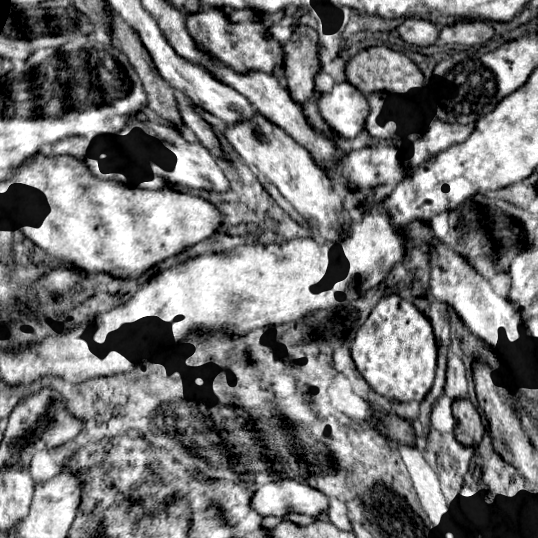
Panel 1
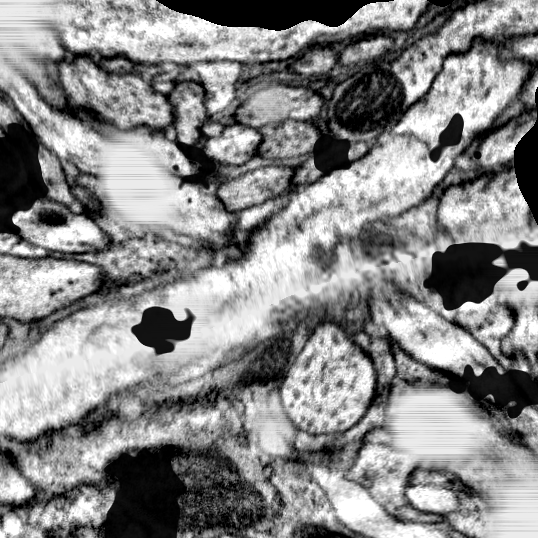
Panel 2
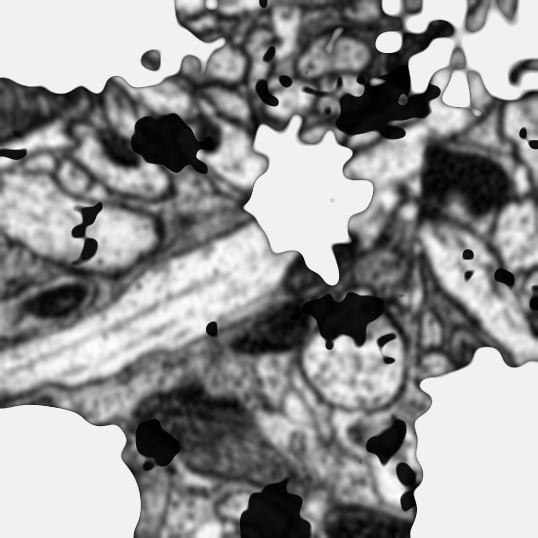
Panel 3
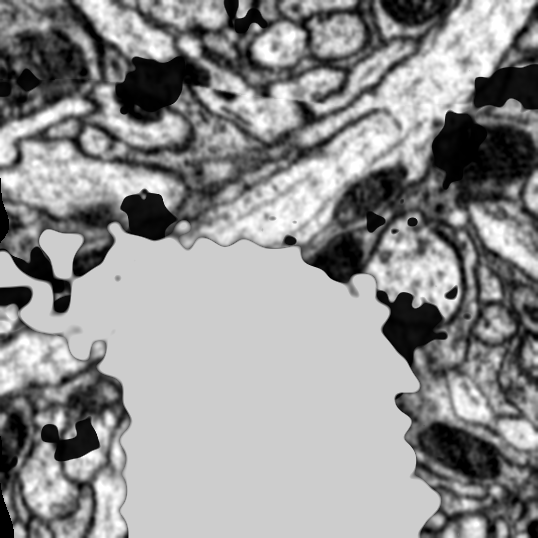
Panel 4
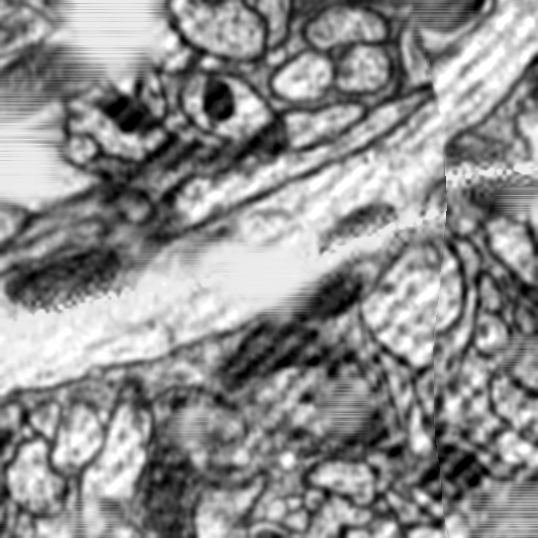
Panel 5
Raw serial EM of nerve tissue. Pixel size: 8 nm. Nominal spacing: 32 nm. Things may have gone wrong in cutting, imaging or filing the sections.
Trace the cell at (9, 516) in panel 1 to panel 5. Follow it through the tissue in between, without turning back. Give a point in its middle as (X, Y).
(80, 438)

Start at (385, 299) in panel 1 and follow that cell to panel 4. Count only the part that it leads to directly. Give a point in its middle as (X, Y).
(413, 276)

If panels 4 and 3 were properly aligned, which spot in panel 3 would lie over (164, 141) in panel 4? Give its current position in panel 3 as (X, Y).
(139, 189)

